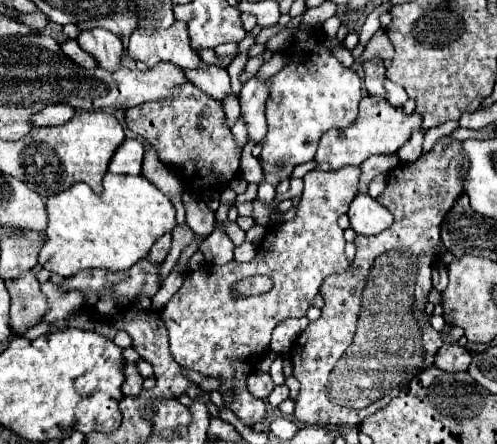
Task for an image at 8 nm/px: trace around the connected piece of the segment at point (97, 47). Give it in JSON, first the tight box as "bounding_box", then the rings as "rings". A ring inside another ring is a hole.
{"bounding_box":[76,30,122,70],"rings":[[[82,30],[76,38],[84,52],[92,54],[100,68],[104,70],[116,70],[120,66],[122,56],[122,40],[112,34],[110,30]]]}

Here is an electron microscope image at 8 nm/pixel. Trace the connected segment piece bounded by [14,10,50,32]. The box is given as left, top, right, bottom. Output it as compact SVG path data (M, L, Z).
M40 10L30 12L30 14L18 14L18 16L14 16L14 20L26 24L26 26L32 28L34 32L42 32L42 30L46 28L46 24L50 22L50 20L46 20L46 14L42 14Z

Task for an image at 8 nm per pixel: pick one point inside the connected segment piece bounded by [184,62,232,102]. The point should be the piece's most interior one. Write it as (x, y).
(214, 80)

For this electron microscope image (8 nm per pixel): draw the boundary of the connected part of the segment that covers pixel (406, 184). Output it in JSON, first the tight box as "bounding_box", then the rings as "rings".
{"bounding_box":[290,140,462,424],"rings":[[[440,140],[428,154],[422,154],[412,164],[398,164],[388,174],[386,190],[376,198],[390,210],[394,222],[388,230],[374,236],[356,236],[355,259],[348,274],[334,274],[320,286],[324,298],[322,316],[308,324],[290,348],[294,376],[300,382],[294,416],[298,422],[310,424],[360,424],[366,416],[384,408],[414,374],[434,364],[434,354],[442,346],[442,336],[430,322],[424,306],[432,288],[432,266],[436,264],[436,246],[440,244],[440,222],[462,194],[458,172],[448,172],[454,164],[462,166],[460,142]]]}

